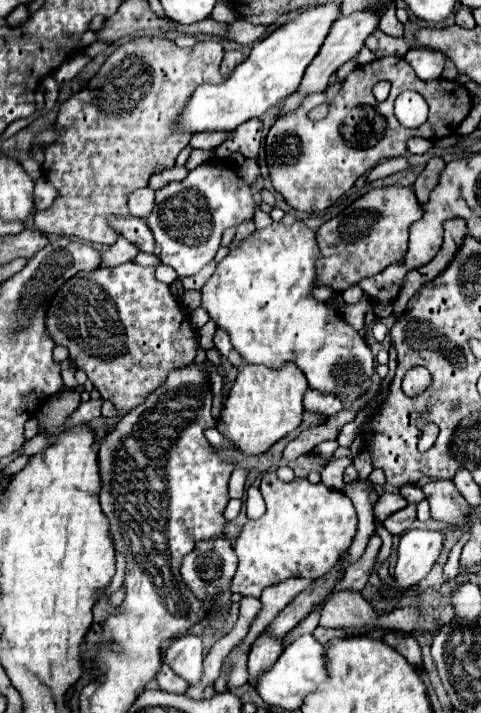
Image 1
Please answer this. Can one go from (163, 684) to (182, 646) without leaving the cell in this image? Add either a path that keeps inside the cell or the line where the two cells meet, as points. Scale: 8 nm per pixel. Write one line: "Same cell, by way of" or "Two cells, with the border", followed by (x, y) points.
Two cells, with the border (162, 662), (170, 666), (170, 668), (172, 668), (172, 670), (178, 676), (184, 678), (184, 680), (188, 682), (189, 685)

